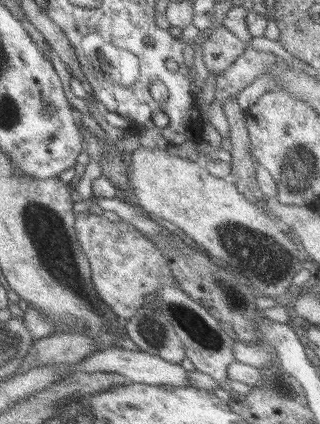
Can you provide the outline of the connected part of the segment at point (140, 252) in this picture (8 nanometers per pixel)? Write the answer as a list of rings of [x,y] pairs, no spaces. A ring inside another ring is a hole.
[[[89,212],[75,214],[74,231],[76,239],[82,248],[82,255],[88,261],[90,279],[98,297],[114,312],[120,320],[126,320],[142,305],[144,295],[154,294],[161,287],[178,288],[176,280],[172,278],[171,269],[166,265],[166,258],[149,239],[146,239],[135,227],[122,220],[111,222],[101,215]]]

